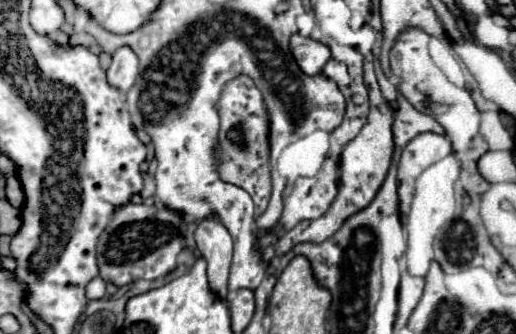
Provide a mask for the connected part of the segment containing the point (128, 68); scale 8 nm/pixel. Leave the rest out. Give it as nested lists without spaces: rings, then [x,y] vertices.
[[[119,48],[113,56],[113,62],[107,70],[107,82],[121,90],[123,94],[129,92],[129,88],[133,86],[137,74],[139,74],[139,60],[137,56],[131,52],[131,48]]]

